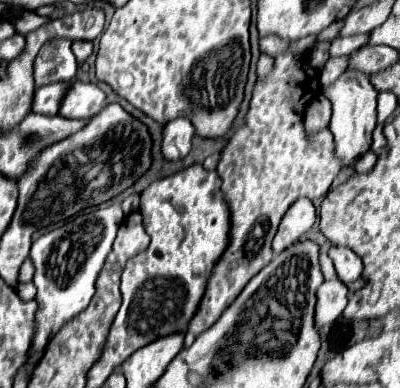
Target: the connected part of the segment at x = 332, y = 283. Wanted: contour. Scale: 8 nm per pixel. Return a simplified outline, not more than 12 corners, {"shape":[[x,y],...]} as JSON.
{"shape":[[338,278],[318,288],[316,328],[332,324],[348,304]]}

